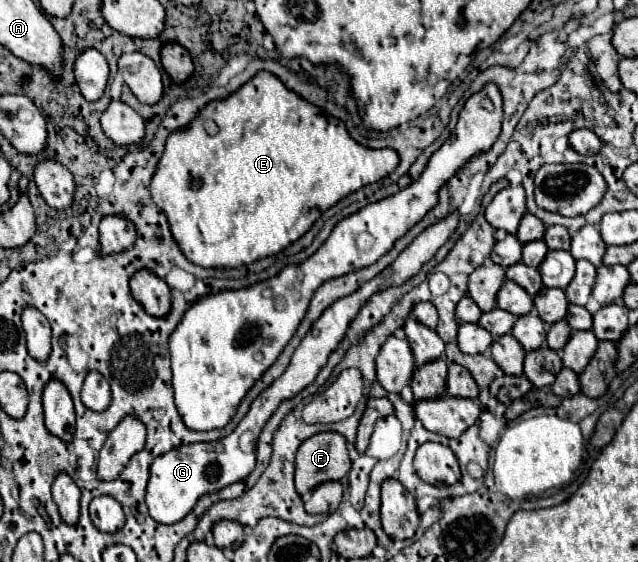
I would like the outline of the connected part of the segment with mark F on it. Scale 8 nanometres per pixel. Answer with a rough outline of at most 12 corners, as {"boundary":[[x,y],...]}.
{"boundary":[[338,432],[304,440],[296,454],[296,492],[304,496],[350,472]]}

